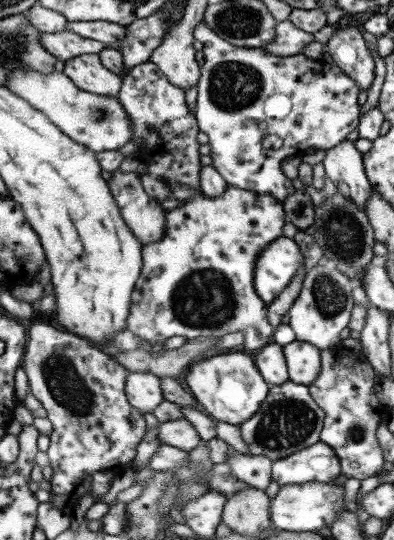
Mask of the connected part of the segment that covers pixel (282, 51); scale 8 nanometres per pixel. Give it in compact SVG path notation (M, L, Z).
M287 19L277 23L273 43L263 45L261 49L263 53L275 55L275 57L291 57L291 55L301 55L307 43L313 43L313 35L307 31L301 31Z

